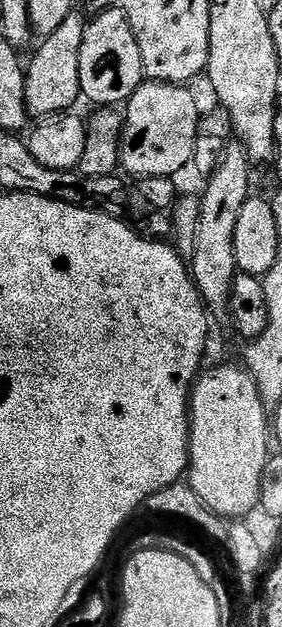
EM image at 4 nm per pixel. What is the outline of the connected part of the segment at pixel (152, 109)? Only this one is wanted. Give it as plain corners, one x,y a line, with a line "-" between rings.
143,81
124,106
121,169
135,174
138,180
174,178
193,163
198,137
198,102
190,88
173,82

